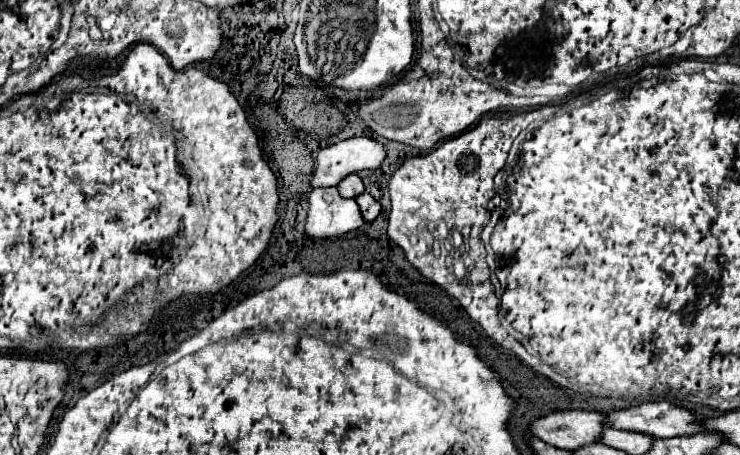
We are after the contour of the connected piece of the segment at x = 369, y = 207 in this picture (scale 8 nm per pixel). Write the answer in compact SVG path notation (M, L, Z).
M362 193L362 195L358 195L356 197L356 203L360 205L360 211L362 211L362 217L364 217L364 221L374 221L376 217L378 217L378 213L380 213L380 203L370 195L370 193Z

